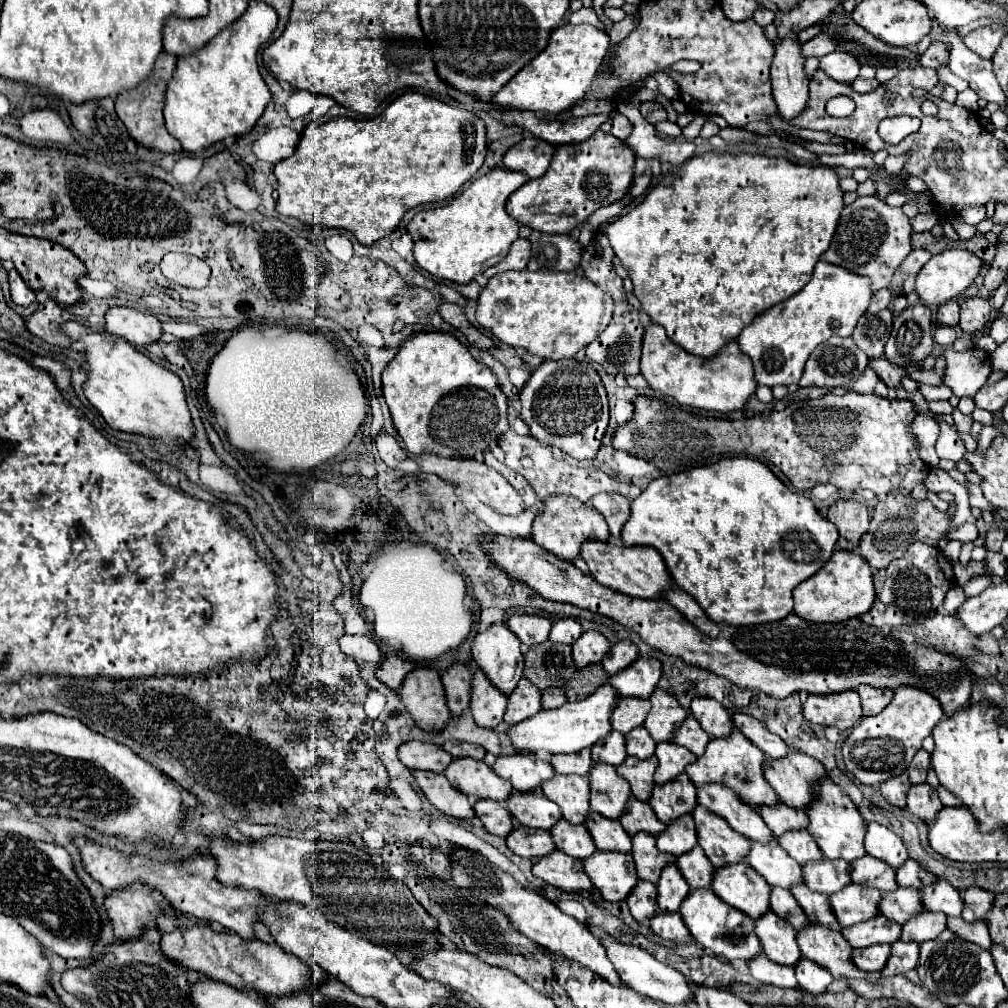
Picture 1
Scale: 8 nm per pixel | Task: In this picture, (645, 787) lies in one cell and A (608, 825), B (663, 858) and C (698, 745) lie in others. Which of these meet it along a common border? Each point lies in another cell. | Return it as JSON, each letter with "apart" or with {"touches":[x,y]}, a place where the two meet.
{"A":"apart","B":"apart","C":"apart"}

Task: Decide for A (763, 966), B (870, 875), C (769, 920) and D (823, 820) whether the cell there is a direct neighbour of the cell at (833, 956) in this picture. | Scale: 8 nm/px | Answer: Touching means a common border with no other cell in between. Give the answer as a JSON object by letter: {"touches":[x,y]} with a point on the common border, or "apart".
{"A":"apart","B":"apart","C":{"touches":[798,944]},"D":"apart"}

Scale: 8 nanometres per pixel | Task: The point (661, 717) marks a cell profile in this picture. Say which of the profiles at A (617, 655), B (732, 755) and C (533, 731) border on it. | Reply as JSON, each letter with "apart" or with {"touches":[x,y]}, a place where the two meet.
{"A":"apart","B":"apart","C":"apart"}

